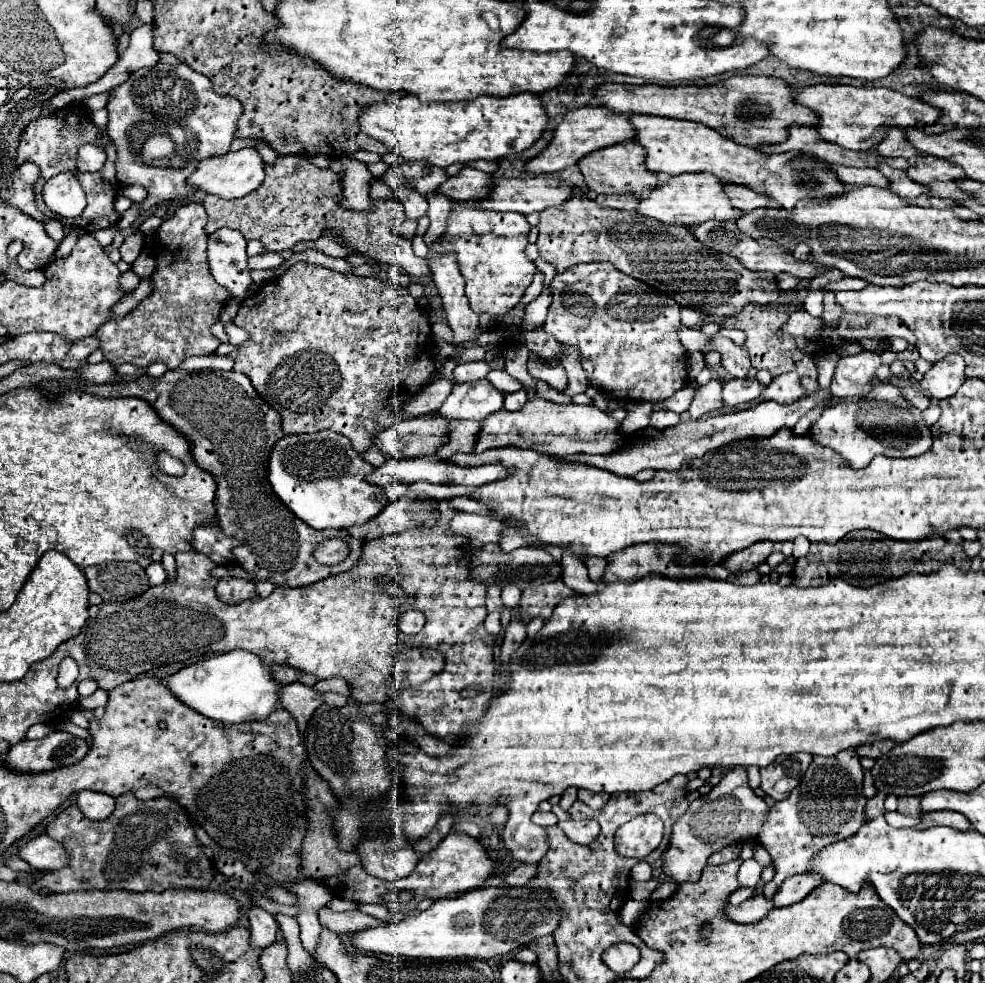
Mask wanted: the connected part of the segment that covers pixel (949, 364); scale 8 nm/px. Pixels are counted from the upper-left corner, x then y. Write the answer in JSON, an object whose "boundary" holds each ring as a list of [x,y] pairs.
{"boundary":[[[949,354],[941,362],[933,364],[933,368],[919,382],[927,398],[945,400],[953,396],[959,386],[965,382],[965,362],[959,354]]]}

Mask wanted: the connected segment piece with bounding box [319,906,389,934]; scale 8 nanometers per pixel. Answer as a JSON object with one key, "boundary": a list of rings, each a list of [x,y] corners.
{"boundary":[[[327,906],[319,910],[319,920],[325,928],[337,932],[337,934],[355,934],[373,926],[381,926],[381,924],[389,924],[383,920],[377,920],[369,914],[363,914],[359,910],[353,912],[331,912]]]}

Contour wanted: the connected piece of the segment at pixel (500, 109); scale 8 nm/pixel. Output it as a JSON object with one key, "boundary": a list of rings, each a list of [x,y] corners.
{"boundary":[[[405,94],[397,102],[381,102],[367,106],[361,116],[361,130],[371,138],[385,142],[391,150],[397,150],[405,160],[427,160],[439,168],[447,168],[449,164],[465,164],[471,160],[501,160],[511,154],[519,154],[531,148],[541,134],[547,130],[549,116],[535,94],[515,94],[509,98],[497,96],[479,96],[467,102],[431,102],[423,104],[419,98]]]}

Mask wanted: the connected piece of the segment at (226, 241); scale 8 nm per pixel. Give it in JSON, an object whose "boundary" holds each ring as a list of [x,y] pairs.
{"boundary":[[[221,228],[209,234],[207,260],[213,278],[225,286],[231,296],[243,300],[251,286],[251,276],[247,268],[247,240],[241,232]]]}

